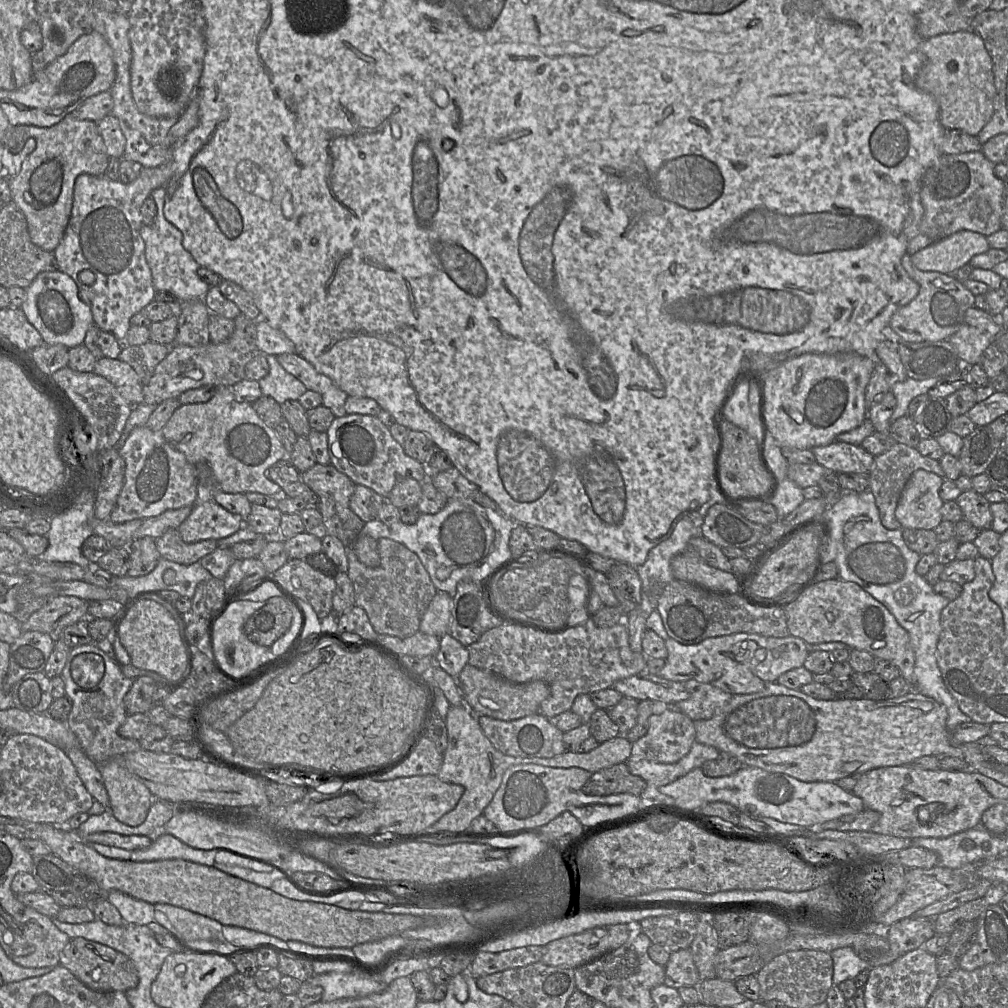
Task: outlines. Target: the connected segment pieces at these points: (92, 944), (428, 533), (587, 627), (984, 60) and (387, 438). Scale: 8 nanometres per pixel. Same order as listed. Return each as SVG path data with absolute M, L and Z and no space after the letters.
M82 937L72 938L60 952L60 965L94 991L126 992L138 985L139 976L133 961L125 954L104 944Z
M456 498L449 499L444 508L437 513L422 513L414 524L406 524L401 521L385 524L379 519L366 522L360 535L369 535L375 539L390 538L404 544L419 556L435 587L454 597L460 581L480 581L495 566L512 556L509 539L515 524L512 519L506 517L499 510L483 507L472 498Z
M589 618L575 627L559 628L557 633L546 633L531 627L502 622L467 646L467 664L513 683L535 680L546 682L550 687L550 695L540 704L538 714L548 719L570 711L579 694L607 689L618 680L645 673L648 658L643 652L638 653L631 649L624 621L612 627L598 627Z
M972 29L939 34L923 40L922 53L924 63L915 79L916 87L936 99L940 110L939 119L946 129L960 129L977 136L993 116L996 96L993 62L982 38Z
M346 414L335 417L326 433L331 465L355 484L367 486L384 498L401 479L413 478L423 482L429 476L426 465L407 455L377 416Z

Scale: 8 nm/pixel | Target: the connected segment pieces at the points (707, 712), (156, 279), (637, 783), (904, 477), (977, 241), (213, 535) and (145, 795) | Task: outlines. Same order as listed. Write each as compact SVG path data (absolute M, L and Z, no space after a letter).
M689 680L685 681L684 685L690 693L689 698L669 706L687 715L693 721L712 718L732 697L731 694L711 683Z
M165 188L155 189L151 197L157 206L157 214L152 224L142 225L141 236L145 244L146 260L151 269L155 289L172 293L180 302L196 300L205 303L210 286L199 278L197 271L200 265L183 247L182 233L165 218Z
M619 763L592 773L583 791L593 796L626 793L640 797L645 787L646 782L631 774L626 763Z
M896 442L889 450L875 456L874 464L869 473L869 490L874 495L880 521L885 528L889 530L901 528L895 516L895 509L908 480L919 469L932 472L943 479L945 478L945 472L941 467L940 461L923 456L915 447L910 447L903 443Z
M964 229L917 251L912 255L912 262L921 271L953 274L963 265L968 264L972 257L988 251L989 248L990 245L986 236Z
M203 497L179 525L178 532L185 543L194 543L229 537L243 525L240 515L227 511L210 497Z
M114 760L98 765L114 817L128 826L142 824L154 800L150 790L125 766Z

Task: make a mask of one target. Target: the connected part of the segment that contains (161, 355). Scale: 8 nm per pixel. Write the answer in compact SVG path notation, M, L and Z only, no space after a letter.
M153 341L136 346L123 344L118 359L128 363L145 386L150 382L156 366L167 357L171 348Z

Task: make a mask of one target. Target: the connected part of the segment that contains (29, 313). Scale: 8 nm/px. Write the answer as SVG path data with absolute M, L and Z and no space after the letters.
M60 270L38 274L26 289L26 300L21 309L30 323L39 331L45 344L63 344L68 348L81 345L84 343L88 329L94 324L91 308L80 299L76 283Z

